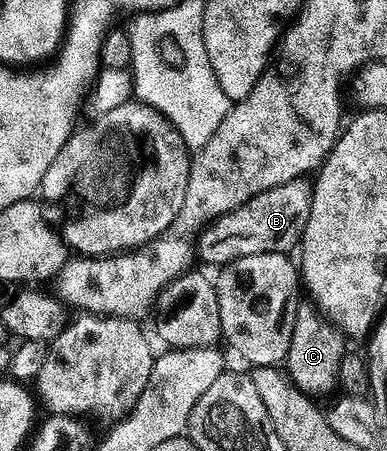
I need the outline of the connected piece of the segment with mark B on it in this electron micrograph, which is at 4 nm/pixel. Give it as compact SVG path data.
M302 178L283 182L283 186L275 186L271 190L263 190L255 194L243 206L231 210L217 217L201 228L195 240L195 256L198 261L205 264L217 264L224 266L230 264L232 260L238 260L247 254L267 254L268 252L288 253L289 247L296 245L301 237L301 231L305 228L305 223L311 210L311 198L313 197L313 185L308 179Z

